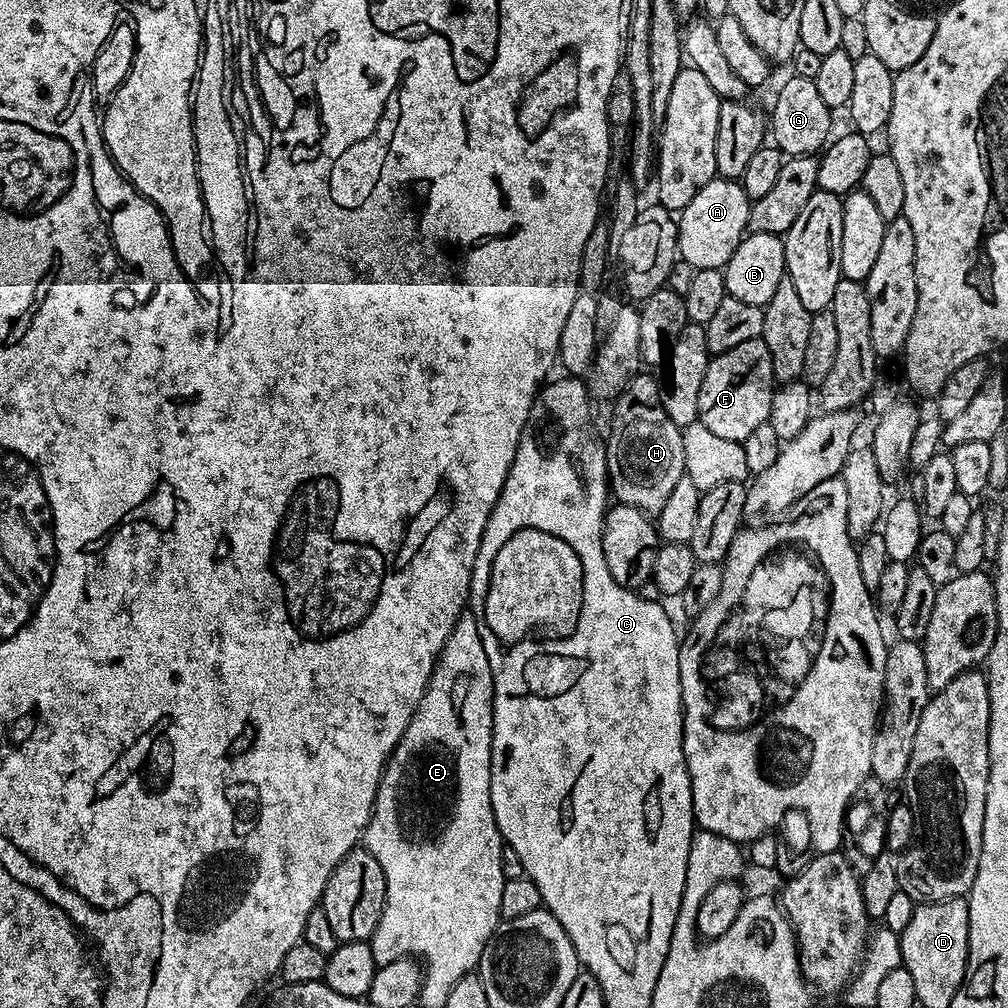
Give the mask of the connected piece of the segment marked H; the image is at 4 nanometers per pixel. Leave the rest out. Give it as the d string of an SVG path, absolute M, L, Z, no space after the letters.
M637 374L614 401L616 417L608 436L606 432L608 482L619 503L659 514L684 476L682 430L666 414L661 381L659 384L654 377L644 375Z

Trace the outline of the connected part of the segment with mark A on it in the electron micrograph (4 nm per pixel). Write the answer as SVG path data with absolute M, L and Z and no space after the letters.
M713 178L678 213L677 246L679 259L692 268L723 269L730 254L740 245L748 232L750 201L744 188L735 180Z

